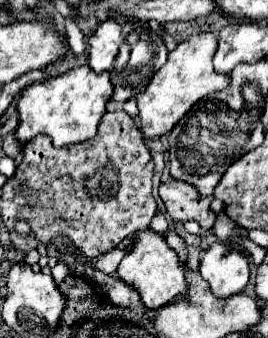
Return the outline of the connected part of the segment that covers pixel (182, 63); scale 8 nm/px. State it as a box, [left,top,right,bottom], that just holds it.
[137,31,231,139]

